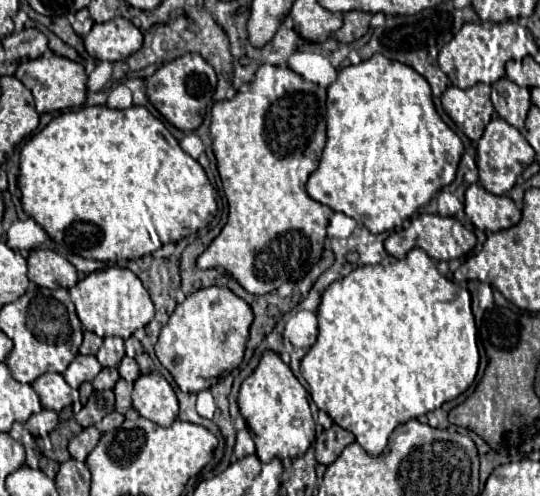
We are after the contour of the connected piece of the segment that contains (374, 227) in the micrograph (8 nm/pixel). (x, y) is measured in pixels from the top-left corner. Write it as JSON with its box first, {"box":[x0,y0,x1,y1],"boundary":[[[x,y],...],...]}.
{"box":[306,53,464,233],"boundary":[[[380,53],[360,65],[348,65],[328,87],[326,109],[328,141],[318,169],[306,183],[306,191],[314,201],[328,205],[332,211],[342,211],[374,233],[384,233],[402,225],[420,207],[428,205],[436,191],[454,181],[464,151],[462,141],[440,119],[432,103],[428,81],[412,67],[386,59]]]}

